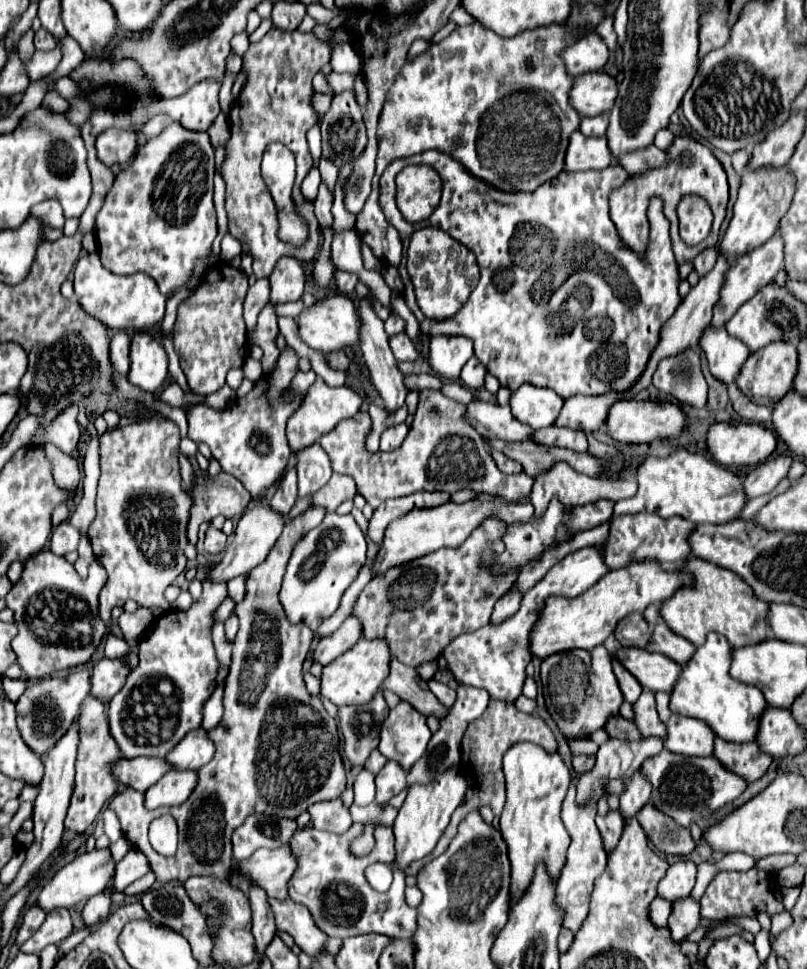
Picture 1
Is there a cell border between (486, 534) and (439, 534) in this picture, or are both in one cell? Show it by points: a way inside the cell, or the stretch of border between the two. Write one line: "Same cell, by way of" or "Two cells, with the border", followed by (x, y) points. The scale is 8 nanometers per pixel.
Two cells, with the border (410, 561), (442, 548), (460, 547), (465, 542), (465, 539), (468, 539), (471, 533), (478, 529), (488, 518), (499, 518), (507, 524)

